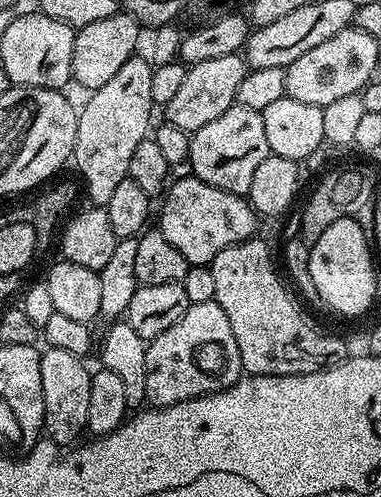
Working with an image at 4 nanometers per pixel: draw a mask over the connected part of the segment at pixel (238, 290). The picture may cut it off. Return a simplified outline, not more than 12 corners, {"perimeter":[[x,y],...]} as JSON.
{"perimeter":[[255,236],[209,265],[247,375],[320,372],[343,339]]}

